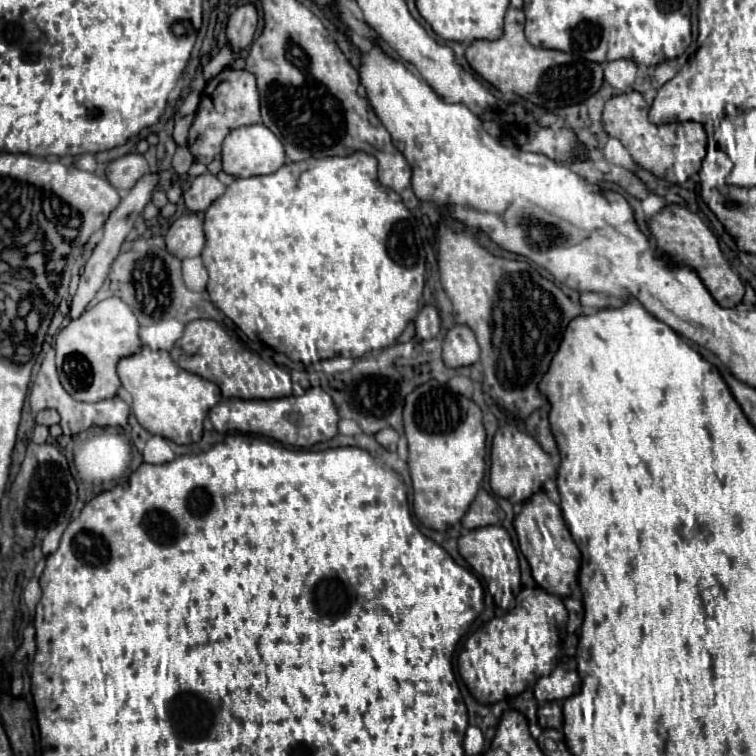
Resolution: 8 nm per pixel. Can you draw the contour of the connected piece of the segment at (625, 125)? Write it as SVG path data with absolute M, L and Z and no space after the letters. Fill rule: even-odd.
M628 92L628 94L620 94L614 96L606 102L604 106L604 114L602 114L602 122L604 122L604 130L618 138L622 142L622 146L630 152L632 160L642 166L644 170L652 172L654 176L668 180L668 182L684 182L684 178L690 178L692 172L678 172L678 164L676 164L676 140L678 136L702 136L702 158L706 154L707 134L702 128L702 124L698 122L676 122L676 124L664 124L664 126L656 126L648 120L648 104L644 102L640 92Z

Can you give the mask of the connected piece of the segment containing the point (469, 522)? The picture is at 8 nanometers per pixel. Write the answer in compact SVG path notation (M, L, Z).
M480 490L478 496L474 498L474 502L470 504L466 516L462 518L462 526L468 530L474 530L474 528L490 526L490 524L498 524L498 522L500 522L498 502L486 490Z

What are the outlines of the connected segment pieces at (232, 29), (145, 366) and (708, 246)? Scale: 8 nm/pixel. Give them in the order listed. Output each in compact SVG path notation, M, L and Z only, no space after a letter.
M240 6L228 20L228 28L226 28L226 38L230 48L234 50L234 54L238 56L240 52L244 52L256 32L256 24L258 24L258 12L254 6Z
M142 346L136 354L120 358L118 378L132 396L132 412L150 434L164 436L176 444L192 444L202 438L202 422L208 410L220 402L222 394L214 382L182 370L166 350Z
M668 204L648 220L648 228L656 238L658 250L666 250L666 254L674 254L674 262L682 262L682 266L694 266L696 274L712 294L712 298L724 306L734 308L742 302L744 284L740 282L738 274L730 268L730 262L722 254L716 236L708 230L708 226L700 220L698 214L692 214L688 208L678 204Z

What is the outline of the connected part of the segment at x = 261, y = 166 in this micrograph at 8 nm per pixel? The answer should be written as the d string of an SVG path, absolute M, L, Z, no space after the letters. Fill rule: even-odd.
M262 124L242 126L232 130L222 146L222 168L224 172L240 178L248 176L260 176L260 174L272 174L286 162L286 152L282 142Z

